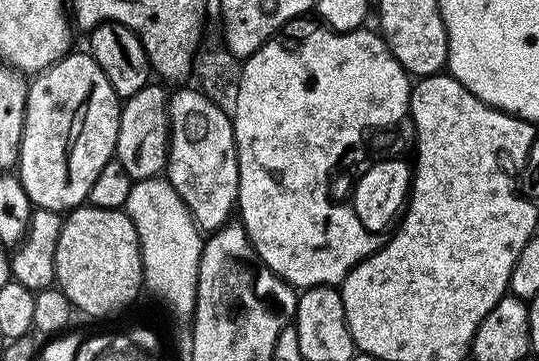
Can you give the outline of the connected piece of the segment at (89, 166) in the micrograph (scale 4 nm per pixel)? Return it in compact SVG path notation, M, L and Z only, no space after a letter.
M86 51L67 53L56 64L37 74L29 82L29 86L28 107L24 115L24 139L20 139L16 176L22 182L31 206L65 214L71 209L77 209L89 198L92 183L96 183L96 175L104 171L107 163L115 160L122 101L112 83L108 83L108 75L104 75L96 59Z

